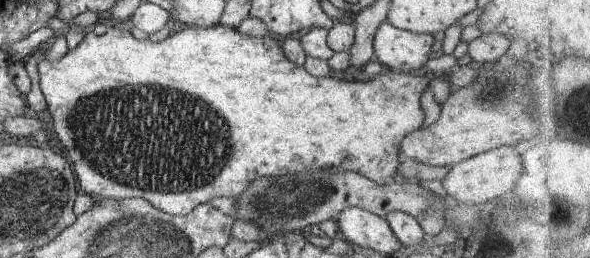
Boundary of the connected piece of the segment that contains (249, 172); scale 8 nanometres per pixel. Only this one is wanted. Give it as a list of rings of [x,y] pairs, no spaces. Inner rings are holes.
[[[220,23],[212,27],[189,26],[188,29],[182,29],[159,42],[136,39],[130,32],[109,25],[103,35],[96,35],[87,29],[79,46],[73,51],[68,51],[58,61],[40,60],[38,79],[48,104],[45,116],[50,136],[59,150],[72,157],[79,190],[97,198],[113,198],[114,200],[144,198],[156,209],[182,217],[188,215],[198,205],[208,204],[208,201],[214,198],[233,197],[237,200],[254,183],[256,177],[282,175],[282,173],[288,173],[288,169],[298,169],[296,175],[302,171],[314,173],[318,169],[334,170],[339,173],[351,171],[371,179],[378,185],[392,184],[396,169],[403,160],[400,154],[400,141],[414,130],[419,130],[424,123],[425,115],[420,105],[420,95],[428,87],[430,74],[385,68],[373,80],[364,82],[340,80],[330,75],[316,78],[312,77],[303,66],[294,65],[292,61],[288,61],[281,42],[280,38],[271,34],[257,38],[248,37],[237,29]],[[224,123],[226,123],[226,169],[224,169]]]

